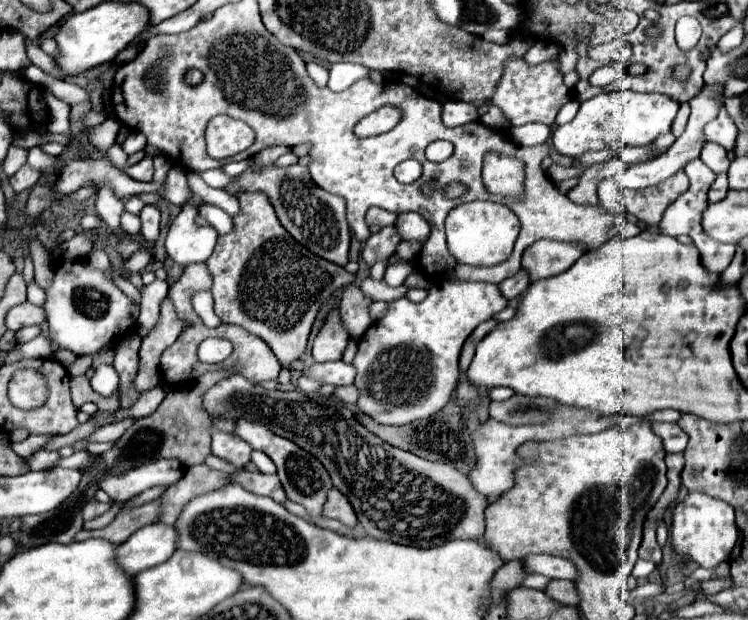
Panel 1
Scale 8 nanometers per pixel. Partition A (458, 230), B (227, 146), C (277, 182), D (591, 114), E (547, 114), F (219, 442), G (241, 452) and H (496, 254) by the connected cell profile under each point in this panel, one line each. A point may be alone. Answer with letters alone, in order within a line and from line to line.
A H
B
C
D
E
F G

